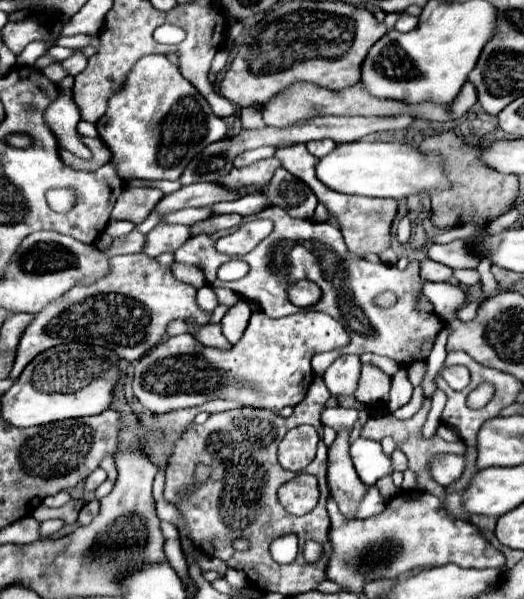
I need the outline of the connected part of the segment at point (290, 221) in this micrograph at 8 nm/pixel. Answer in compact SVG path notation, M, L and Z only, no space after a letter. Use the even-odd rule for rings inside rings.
M269 206L261 214L251 216L251 220L257 220L257 218L273 220L273 232L253 248L253 254L247 254L241 258L249 264L249 272L241 280L221 282L217 278L217 268L221 266L221 258L219 258L221 254L215 250L215 242L223 236L221 232L215 232L209 236L207 234L191 236L175 252L175 260L201 266L209 284L231 288L239 296L247 298L247 302L255 302L267 316L285 316L285 314L297 312L299 308L287 300L287 294L285 294L287 286L301 278L315 282L323 290L323 298L317 302L317 308L323 312L329 312L335 320L339 320L345 326L347 334L351 336L351 344L347 348L313 356L311 368L317 376L323 376L327 366L331 366L335 358L347 356L347 354L359 356L363 352L373 352L379 356L389 356L399 364L411 364L419 356L421 342L435 340L435 336L441 332L443 322L441 318L437 318L437 314L425 314L415 310L415 294L421 290L425 282L419 276L419 262L411 262L409 268L403 272L397 266L367 262L347 250L341 230L335 224L297 220L297 218L291 218L279 206ZM385 290L391 290L397 294L397 304L387 310L381 310L373 304L373 298ZM391 344L401 344L401 348L391 348Z

